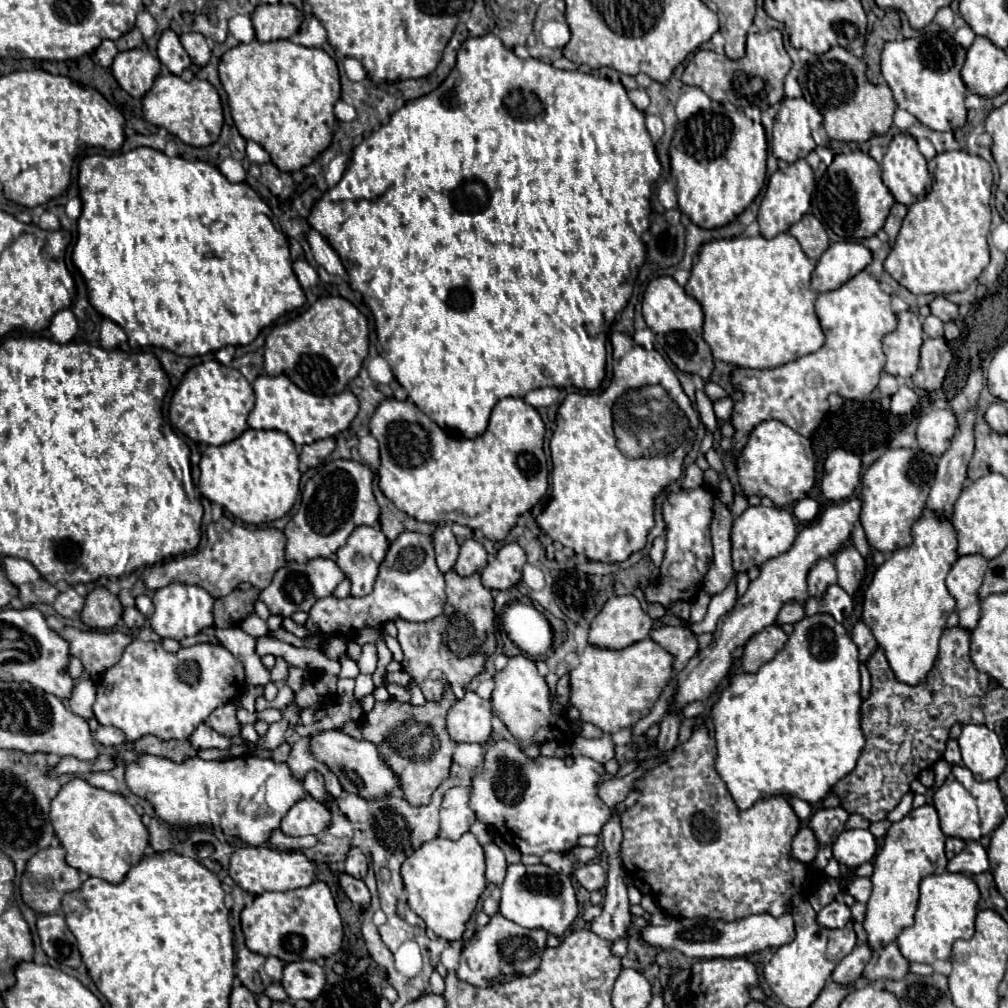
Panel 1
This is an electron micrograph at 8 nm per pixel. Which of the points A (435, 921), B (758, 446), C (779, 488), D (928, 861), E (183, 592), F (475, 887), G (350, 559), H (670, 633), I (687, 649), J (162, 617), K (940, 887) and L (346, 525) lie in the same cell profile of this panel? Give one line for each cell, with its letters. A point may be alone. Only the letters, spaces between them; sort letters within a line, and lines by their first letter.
A F
B C
D
E J
G
H I
K
L

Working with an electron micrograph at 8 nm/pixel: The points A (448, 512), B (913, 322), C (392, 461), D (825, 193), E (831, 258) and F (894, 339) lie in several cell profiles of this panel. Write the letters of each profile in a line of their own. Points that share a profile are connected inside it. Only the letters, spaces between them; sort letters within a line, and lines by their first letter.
A C
B F
D
E

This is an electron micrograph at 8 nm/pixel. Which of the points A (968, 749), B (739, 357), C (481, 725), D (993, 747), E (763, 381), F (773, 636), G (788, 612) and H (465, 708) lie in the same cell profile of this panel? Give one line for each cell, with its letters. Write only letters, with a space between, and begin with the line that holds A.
A D
B
C H
E
F
G

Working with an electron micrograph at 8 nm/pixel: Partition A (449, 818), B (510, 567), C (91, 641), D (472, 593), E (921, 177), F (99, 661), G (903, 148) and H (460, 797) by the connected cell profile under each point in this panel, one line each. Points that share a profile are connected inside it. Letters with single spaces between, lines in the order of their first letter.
A H
B
C F
D
E G

